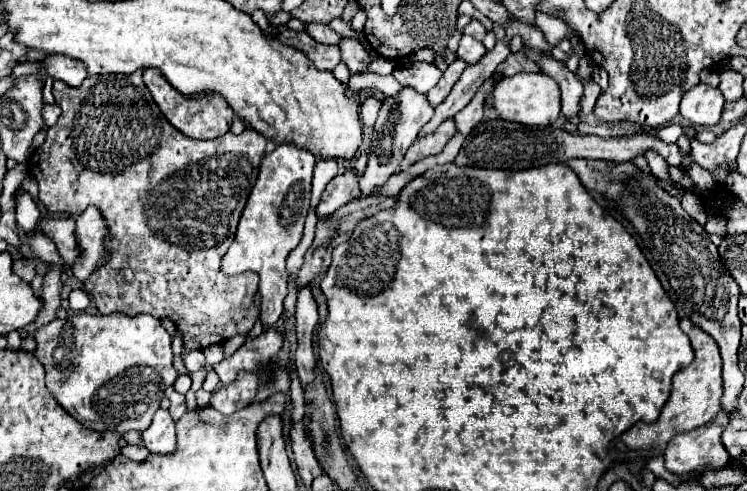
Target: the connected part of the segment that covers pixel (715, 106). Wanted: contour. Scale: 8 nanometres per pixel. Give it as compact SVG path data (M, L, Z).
M699 83L695 89L689 89L689 93L683 95L681 115L695 127L713 127L721 121L723 105L725 99L719 89Z

